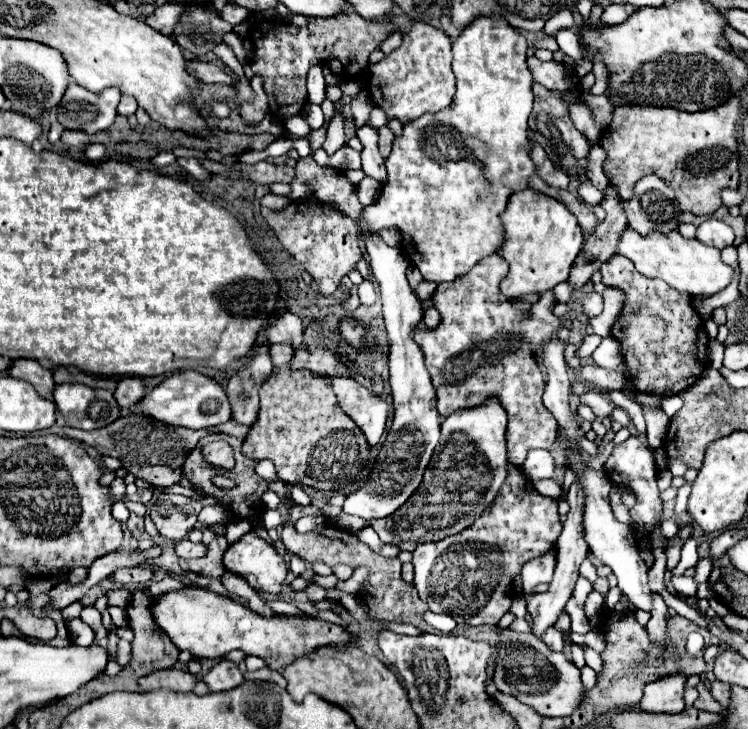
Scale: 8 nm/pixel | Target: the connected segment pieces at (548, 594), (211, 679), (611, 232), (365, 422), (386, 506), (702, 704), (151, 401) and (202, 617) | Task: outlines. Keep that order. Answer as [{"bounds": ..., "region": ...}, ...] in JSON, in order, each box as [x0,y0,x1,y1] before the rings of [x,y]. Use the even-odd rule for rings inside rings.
[{"bounds":[528,484,588,636],"region":[[[574,484],[568,490],[568,502],[570,502],[570,512],[568,518],[564,522],[564,530],[558,538],[558,564],[556,564],[556,572],[554,578],[550,582],[550,588],[544,594],[534,594],[528,598],[528,612],[532,616],[532,632],[536,636],[542,636],[542,632],[550,626],[554,626],[554,622],[558,620],[560,612],[566,606],[566,600],[572,596],[574,584],[576,584],[576,576],[578,576],[578,568],[582,564],[582,560],[588,556],[588,544],[584,540],[584,528],[580,528],[580,516],[582,516],[582,508],[584,508],[584,496],[580,492],[580,488]]]},{"bounds":[202,660,244,692],"region":[[[222,660],[208,674],[204,674],[202,680],[208,684],[210,692],[224,692],[240,686],[244,682],[244,676],[238,670],[238,664],[230,660]]]},{"bounds":[568,186,626,290],"region":[[[608,186],[604,190],[604,202],[602,208],[606,210],[606,218],[596,226],[592,236],[584,242],[580,256],[574,260],[568,284],[572,290],[578,290],[584,286],[592,272],[600,268],[602,262],[610,260],[616,252],[616,244],[620,240],[620,232],[626,228],[626,216],[618,202],[616,186]]]},{"bounds":[318,374,388,446],"region":[[[328,374],[318,376],[322,376],[328,382],[328,386],[336,392],[340,408],[356,422],[356,426],[366,436],[368,444],[376,446],[386,428],[388,404],[352,378],[328,376]]]},{"bounds":[346,234,440,520],"region":[[[378,234],[364,236],[364,240],[366,240],[368,256],[370,256],[372,274],[374,274],[376,282],[380,284],[384,322],[386,322],[386,332],[388,332],[388,342],[390,342],[388,364],[390,364],[394,418],[392,418],[392,426],[386,434],[386,440],[382,444],[384,448],[380,454],[390,454],[390,462],[406,462],[406,474],[412,474],[412,480],[406,484],[406,488],[400,490],[400,494],[384,496],[384,494],[376,492],[376,488],[372,484],[366,484],[358,492],[346,496],[346,500],[348,500],[346,514],[372,520],[372,518],[386,518],[386,516],[394,514],[420,486],[422,474],[432,458],[438,440],[440,440],[440,420],[438,420],[440,416],[436,412],[436,390],[430,382],[428,370],[424,368],[420,348],[412,340],[412,330],[422,322],[424,308],[406,280],[406,268],[410,266],[410,260],[402,248],[390,248],[388,244],[384,244],[384,240]]]},{"bounds":[694,682,722,712],"region":[[[700,682],[698,684],[698,692],[700,692],[700,696],[698,696],[698,700],[694,702],[694,706],[698,708],[698,710],[706,710],[706,712],[722,712],[722,706],[712,698],[712,694],[710,694],[710,690]]]},{"bounds":[140,370,232,430],"region":[[[194,370],[172,374],[170,378],[160,382],[154,390],[146,392],[144,400],[140,400],[140,406],[142,406],[142,414],[146,414],[150,418],[156,418],[156,420],[160,420],[164,424],[172,424],[172,426],[192,428],[192,430],[212,428],[212,426],[224,424],[232,418],[232,408],[230,408],[224,388],[216,380],[212,380],[200,372],[194,372]]]},{"bounds":[154,588,352,672],"region":[[[182,588],[162,594],[154,606],[154,620],[170,636],[170,640],[180,648],[192,652],[194,658],[220,658],[230,650],[242,650],[244,654],[260,656],[266,666],[282,672],[294,658],[308,654],[320,646],[344,646],[352,642],[352,634],[346,628],[320,620],[320,618],[300,618],[300,616],[272,616],[264,618],[252,612],[248,606],[220,596],[204,588]]]}]

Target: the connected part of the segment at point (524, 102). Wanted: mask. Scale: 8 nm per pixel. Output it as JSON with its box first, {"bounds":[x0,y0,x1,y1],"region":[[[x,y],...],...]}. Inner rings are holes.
{"bounds":[360,14,534,282],"region":[[[492,14],[492,16],[478,16],[474,18],[458,36],[458,40],[452,44],[452,54],[454,54],[454,62],[452,62],[452,68],[456,70],[456,96],[454,96],[454,104],[448,106],[446,110],[438,112],[438,114],[428,114],[428,116],[420,116],[418,120],[410,122],[404,126],[404,132],[400,138],[394,140],[394,148],[392,148],[392,154],[388,156],[386,160],[386,168],[388,168],[388,184],[382,188],[382,194],[380,198],[366,206],[360,214],[360,220],[366,222],[366,228],[364,228],[363,234],[370,235],[377,233],[379,230],[386,228],[386,226],[396,226],[402,236],[404,236],[404,246],[406,246],[406,252],[412,260],[412,264],[422,272],[424,280],[430,280],[430,282],[452,282],[460,276],[464,276],[474,264],[478,264],[484,256],[490,256],[490,254],[496,254],[498,246],[502,244],[502,238],[504,238],[504,228],[502,228],[502,222],[500,222],[500,212],[506,208],[508,204],[508,198],[512,192],[518,192],[518,190],[524,190],[526,184],[528,184],[528,178],[534,174],[534,164],[530,160],[530,141],[528,138],[528,118],[532,112],[532,72],[526,64],[526,38],[516,32],[500,14]],[[494,140],[524,140],[524,142],[494,142]]]}

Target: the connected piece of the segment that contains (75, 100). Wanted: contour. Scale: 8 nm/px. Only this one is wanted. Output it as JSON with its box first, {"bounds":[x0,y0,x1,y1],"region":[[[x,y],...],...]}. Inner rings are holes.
{"bounds":[56,84,120,134],"region":[[[70,84],[56,108],[58,122],[68,130],[96,134],[112,126],[118,102],[120,90],[114,86],[94,94],[78,84]]]}

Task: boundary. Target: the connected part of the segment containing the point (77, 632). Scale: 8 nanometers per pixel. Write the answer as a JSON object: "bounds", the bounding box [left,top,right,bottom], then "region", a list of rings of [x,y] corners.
{"bounds":[68,618,96,646],"region":[[[74,618],[68,622],[68,632],[70,632],[72,640],[80,646],[90,646],[94,642],[94,636],[96,636],[94,630],[88,624],[84,624],[80,618]]]}

